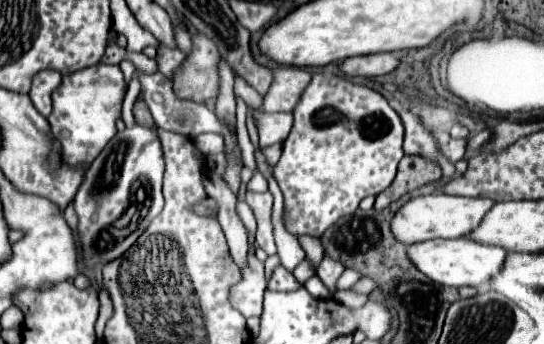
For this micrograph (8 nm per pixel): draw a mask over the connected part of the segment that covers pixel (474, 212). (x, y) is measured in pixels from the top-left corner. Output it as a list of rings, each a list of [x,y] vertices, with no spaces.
[[[433,193],[433,195],[421,195],[415,199],[409,199],[399,207],[399,211],[391,217],[391,233],[397,237],[397,241],[411,245],[427,239],[455,239],[471,233],[479,221],[485,217],[485,213],[491,209],[493,201],[489,199],[471,199],[471,197],[453,197],[445,193]]]

